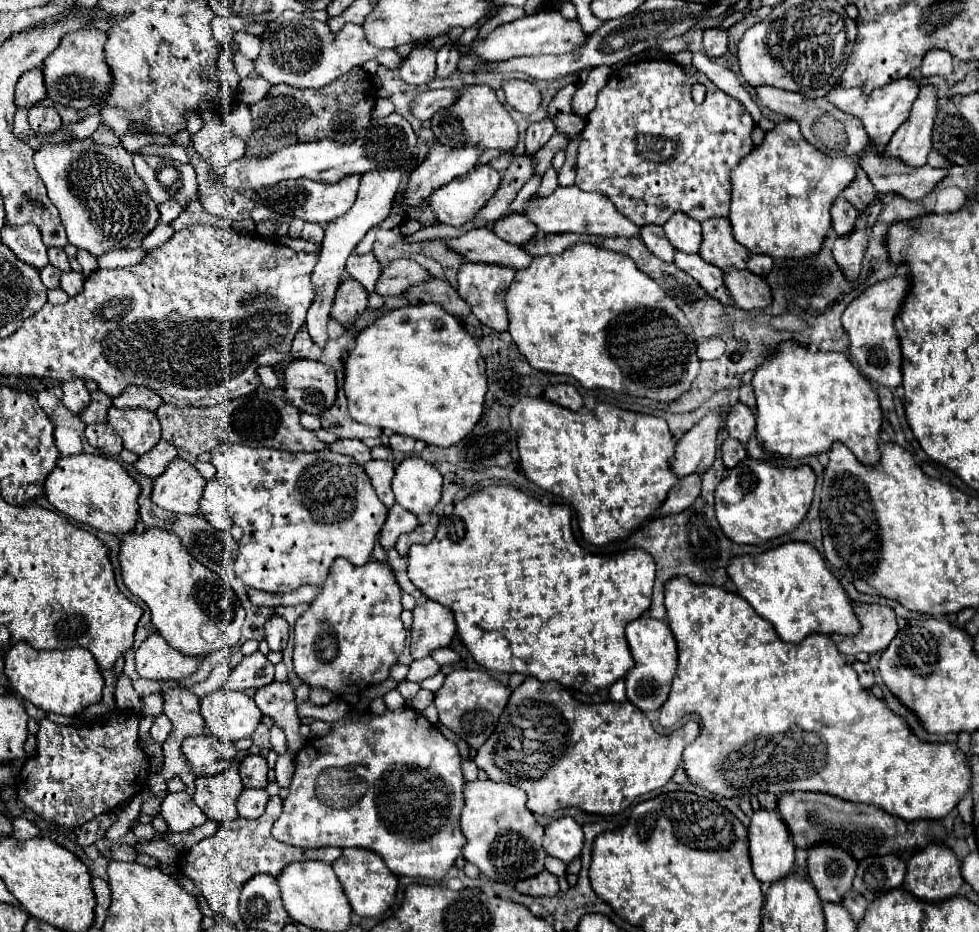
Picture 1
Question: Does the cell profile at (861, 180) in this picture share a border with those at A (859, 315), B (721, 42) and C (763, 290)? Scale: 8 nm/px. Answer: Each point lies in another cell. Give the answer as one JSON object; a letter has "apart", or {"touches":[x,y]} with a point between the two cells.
{"A":"apart","B":"apart","C":"apart"}

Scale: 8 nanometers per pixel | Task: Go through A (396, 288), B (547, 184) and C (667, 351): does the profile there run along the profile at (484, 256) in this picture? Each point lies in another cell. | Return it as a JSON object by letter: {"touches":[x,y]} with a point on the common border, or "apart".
{"A":"apart","B":"apart","C":{"touches":[527,266]}}

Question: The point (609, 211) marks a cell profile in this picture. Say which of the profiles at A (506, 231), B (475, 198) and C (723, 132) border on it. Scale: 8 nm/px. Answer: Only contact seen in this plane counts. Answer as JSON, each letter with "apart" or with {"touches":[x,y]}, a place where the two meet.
{"A":{"touches":[531,221]},"B":"apart","C":{"touches":[611,201]}}

